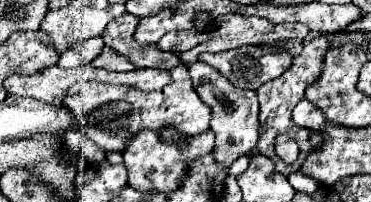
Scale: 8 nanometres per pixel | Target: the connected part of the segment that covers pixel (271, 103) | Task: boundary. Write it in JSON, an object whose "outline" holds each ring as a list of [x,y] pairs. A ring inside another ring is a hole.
{"outline":[[[325,35],[313,37],[313,39],[305,45],[303,53],[293,59],[293,65],[291,65],[291,69],[287,69],[287,73],[281,73],[275,81],[269,81],[269,83],[265,83],[263,87],[257,89],[257,97],[259,97],[259,121],[261,121],[261,135],[259,135],[257,151],[259,151],[261,155],[269,157],[271,161],[275,161],[275,169],[277,169],[279,173],[283,173],[285,177],[289,177],[291,173],[299,171],[301,165],[303,165],[303,161],[307,159],[307,155],[317,149],[317,147],[311,145],[311,141],[309,141],[311,133],[309,133],[307,129],[301,129],[301,127],[297,127],[297,125],[293,123],[291,111],[293,111],[293,107],[303,99],[305,89],[307,89],[311,83],[315,83],[315,81],[319,79],[319,73],[321,73],[321,69],[323,69],[323,51],[327,51],[329,47],[331,47],[331,39],[329,39],[329,37],[325,37]],[[279,133],[287,133],[291,139],[295,139],[295,141],[299,143],[301,155],[299,155],[299,159],[297,159],[295,165],[283,165],[283,161],[275,155],[275,145],[273,145],[273,141],[275,141],[275,137],[277,137]]]}

